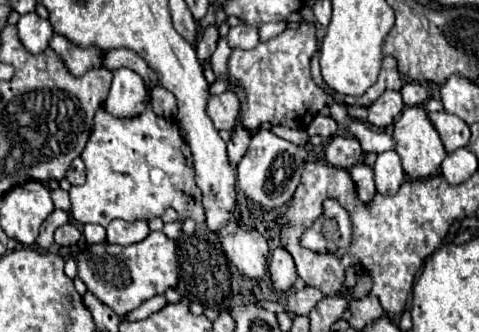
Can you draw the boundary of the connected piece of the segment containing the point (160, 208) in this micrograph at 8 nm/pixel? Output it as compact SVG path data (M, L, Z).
M103 108L97 110L91 138L81 154L81 160L87 166L87 182L83 186L73 186L69 190L71 196L71 216L81 224L101 224L107 226L111 220L121 218L125 222L133 220L151 220L155 216L163 216L167 208L173 208L179 214L179 220L191 218L195 224L205 222L205 208L203 208L203 194L195 184L195 170L187 166L185 156L181 154L179 146L183 144L179 124L173 118L161 118L147 110L135 118L113 118Z

